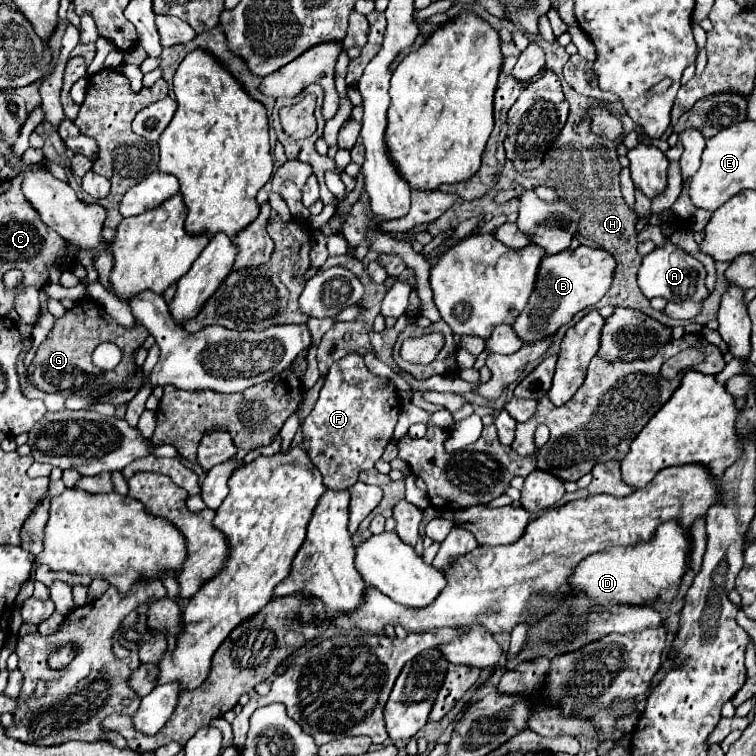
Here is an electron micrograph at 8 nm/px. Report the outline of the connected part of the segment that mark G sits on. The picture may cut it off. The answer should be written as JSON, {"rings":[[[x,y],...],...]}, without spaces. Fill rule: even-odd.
{"rings":[[[81,299],[81,301],[75,301],[73,307],[61,319],[55,319],[55,325],[49,331],[47,339],[35,351],[35,357],[29,365],[29,379],[37,389],[45,393],[59,393],[65,399],[71,395],[87,395],[97,399],[99,395],[109,393],[111,389],[121,385],[123,379],[135,373],[131,355],[135,353],[137,347],[141,347],[143,341],[145,341],[145,329],[139,321],[135,321],[135,325],[127,329],[119,325],[111,315],[107,315],[101,303],[93,299]],[[105,341],[115,343],[123,351],[121,363],[111,371],[99,369],[91,361],[95,347]]]}

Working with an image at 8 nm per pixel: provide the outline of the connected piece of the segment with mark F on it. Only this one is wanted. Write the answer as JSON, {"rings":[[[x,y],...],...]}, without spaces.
{"rings":[[[349,353],[333,363],[321,387],[311,415],[303,423],[303,445],[311,463],[321,471],[325,489],[343,491],[357,483],[361,471],[367,471],[383,455],[393,437],[401,399],[393,381],[379,379],[367,371],[363,357]]]}

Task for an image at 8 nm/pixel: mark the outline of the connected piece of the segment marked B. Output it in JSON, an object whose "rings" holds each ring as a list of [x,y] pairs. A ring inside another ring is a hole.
{"rings":[[[579,245],[573,251],[565,249],[561,253],[547,255],[539,263],[535,291],[531,293],[527,307],[517,315],[513,331],[523,341],[523,345],[531,345],[555,335],[559,327],[567,325],[585,307],[593,307],[607,293],[613,271],[615,259],[611,259],[611,255],[599,247]]]}

